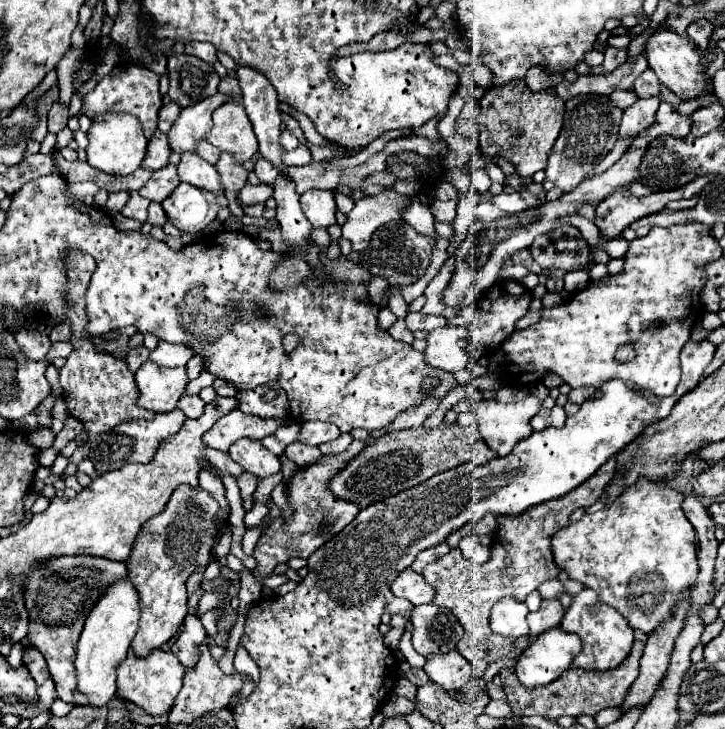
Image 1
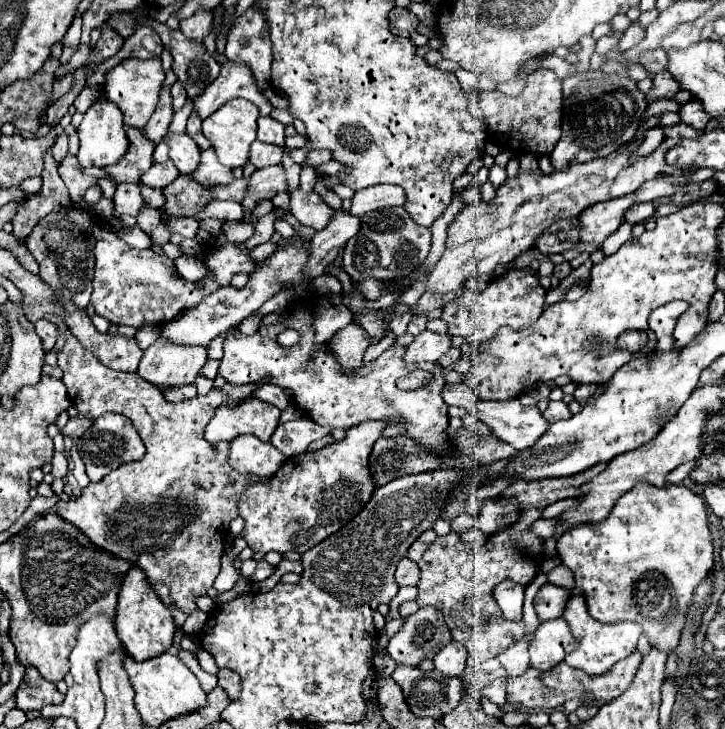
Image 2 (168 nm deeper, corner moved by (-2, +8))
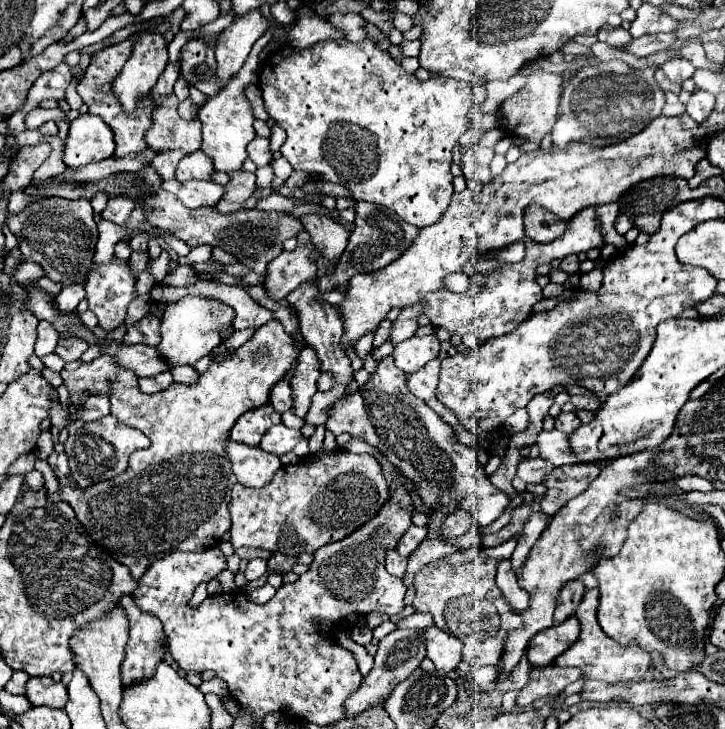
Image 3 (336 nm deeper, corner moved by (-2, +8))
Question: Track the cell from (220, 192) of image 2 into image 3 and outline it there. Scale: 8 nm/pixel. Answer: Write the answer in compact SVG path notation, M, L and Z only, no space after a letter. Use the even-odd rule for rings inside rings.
M169 180L169 182L163 182L161 188L165 192L175 194L191 210L201 208L201 206L215 206L223 198L223 194L225 194L225 186L215 184L211 180L207 180L207 182Z

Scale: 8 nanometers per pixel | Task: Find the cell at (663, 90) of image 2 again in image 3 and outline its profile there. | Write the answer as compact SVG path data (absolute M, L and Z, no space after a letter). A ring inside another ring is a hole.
M679 56L671 58L671 60L665 62L661 68L663 68L665 76L667 76L673 84L681 84L683 80L691 78L693 72L695 72L695 68L693 68L687 60L683 60L683 58L679 58Z

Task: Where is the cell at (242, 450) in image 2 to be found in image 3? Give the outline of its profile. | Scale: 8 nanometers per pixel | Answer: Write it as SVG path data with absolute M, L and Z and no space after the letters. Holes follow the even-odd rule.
M229 442L225 454L231 462L237 482L251 488L261 488L269 484L273 474L281 468L281 460L275 454L265 452L257 446L247 446L241 442Z

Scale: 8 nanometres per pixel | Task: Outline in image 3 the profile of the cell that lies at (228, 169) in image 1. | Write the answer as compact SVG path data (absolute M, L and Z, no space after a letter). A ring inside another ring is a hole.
M195 152L189 156L183 156L179 166L177 166L177 174L175 178L179 182L187 182L187 180L211 180L215 168L213 168L213 160L205 154L205 152Z

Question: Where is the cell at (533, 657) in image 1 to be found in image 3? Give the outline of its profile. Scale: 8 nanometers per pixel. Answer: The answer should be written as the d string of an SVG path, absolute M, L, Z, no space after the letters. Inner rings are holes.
M575 616L567 618L561 624L555 624L551 628L541 630L533 636L527 648L527 660L533 666L547 666L553 664L553 660L565 652L575 638L579 636L579 620Z

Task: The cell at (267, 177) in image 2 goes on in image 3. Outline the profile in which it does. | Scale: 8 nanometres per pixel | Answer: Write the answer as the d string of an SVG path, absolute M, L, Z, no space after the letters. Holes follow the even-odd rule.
M237 170L237 172L231 172L229 176L231 176L231 182L225 186L227 188L225 200L221 200L221 204L217 204L217 210L223 214L233 214L233 212L241 210L243 202L249 196L253 196L253 192L257 190L255 174L245 172L245 170Z

